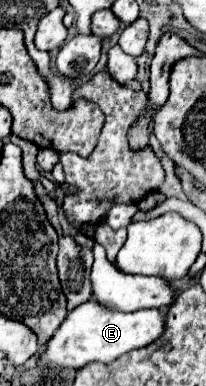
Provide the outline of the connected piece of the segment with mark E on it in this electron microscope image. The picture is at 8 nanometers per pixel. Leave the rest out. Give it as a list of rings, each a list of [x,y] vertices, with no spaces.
[[[88,300],[80,306],[76,306],[72,312],[68,312],[66,320],[60,324],[60,328],[52,334],[52,338],[46,342],[44,352],[40,354],[38,362],[46,368],[60,366],[60,368],[74,368],[80,370],[82,366],[90,362],[104,362],[110,364],[118,356],[142,348],[150,342],[154,342],[164,330],[164,314],[156,308],[148,310],[136,310],[136,312],[110,312],[104,306],[100,306],[96,300]]]

